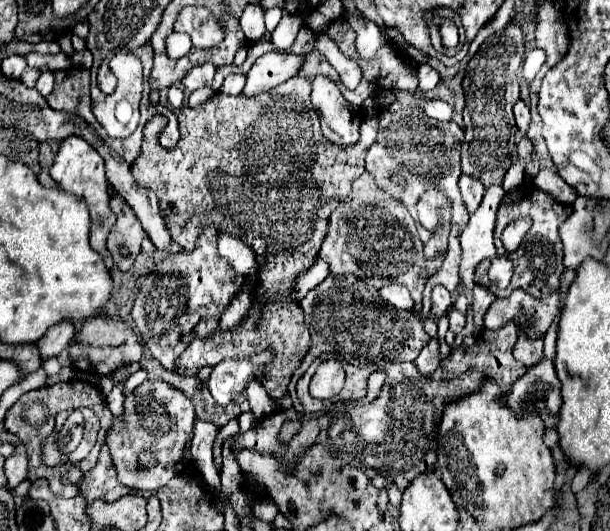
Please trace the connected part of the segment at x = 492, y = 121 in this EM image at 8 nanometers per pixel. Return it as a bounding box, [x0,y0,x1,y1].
[461,23,525,187]

